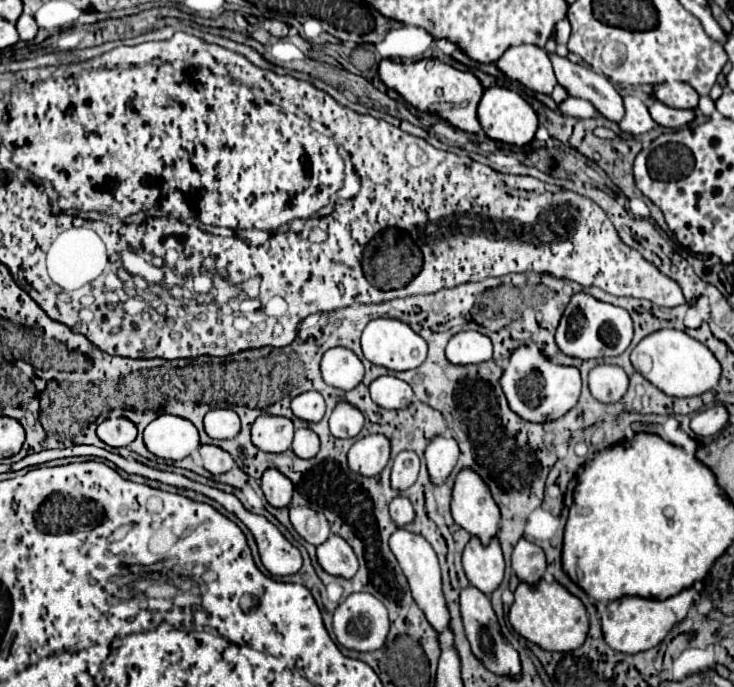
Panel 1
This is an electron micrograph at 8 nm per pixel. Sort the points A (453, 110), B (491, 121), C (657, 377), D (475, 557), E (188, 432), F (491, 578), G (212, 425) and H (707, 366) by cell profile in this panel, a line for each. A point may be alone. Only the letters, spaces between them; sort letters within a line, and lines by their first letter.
A
B
C H
D F
E
G

